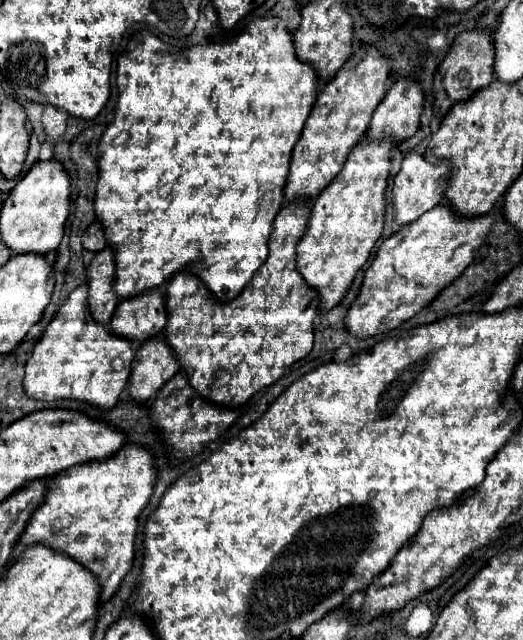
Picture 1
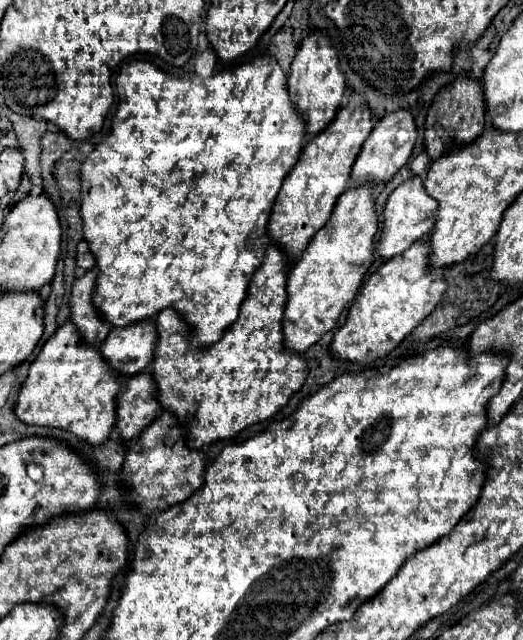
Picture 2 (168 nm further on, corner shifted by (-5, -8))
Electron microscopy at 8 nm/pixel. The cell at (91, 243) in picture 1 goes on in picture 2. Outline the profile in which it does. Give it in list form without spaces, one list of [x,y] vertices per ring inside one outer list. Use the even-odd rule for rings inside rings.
[[[79,241],[77,251],[75,251],[75,263],[77,263],[77,267],[81,267],[85,271],[91,271],[93,269],[93,261],[95,259],[91,257],[91,251],[89,251],[87,243],[85,241]]]

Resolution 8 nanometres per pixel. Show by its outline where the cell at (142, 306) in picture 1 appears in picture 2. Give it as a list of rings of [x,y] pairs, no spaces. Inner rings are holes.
[[[139,321],[129,327],[113,327],[101,343],[99,353],[115,373],[131,377],[151,367],[155,345],[155,325],[151,321]]]

